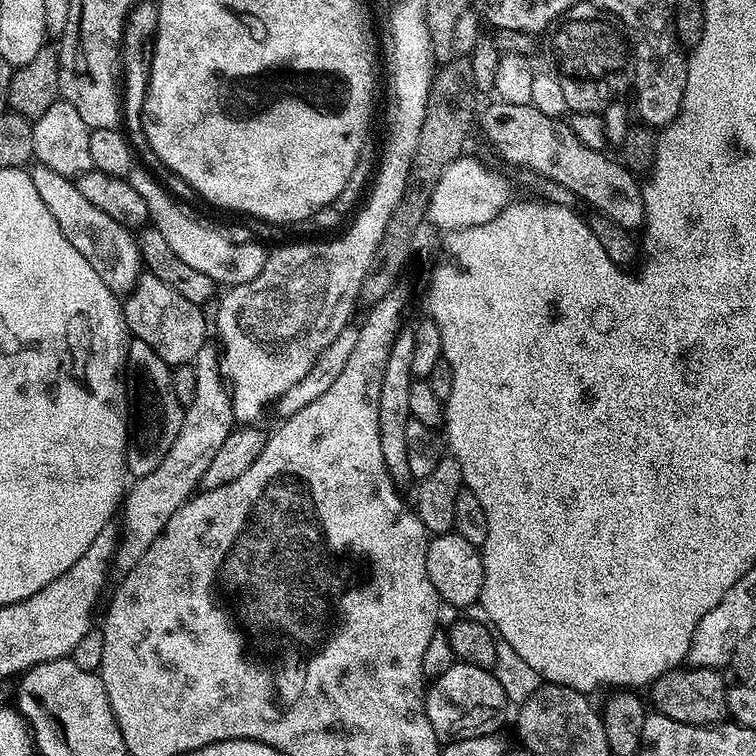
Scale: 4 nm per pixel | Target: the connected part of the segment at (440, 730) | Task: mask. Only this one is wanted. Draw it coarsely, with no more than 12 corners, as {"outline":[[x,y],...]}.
{"outline":[[459,662],[427,685],[444,742],[499,733],[510,708],[489,669]]}

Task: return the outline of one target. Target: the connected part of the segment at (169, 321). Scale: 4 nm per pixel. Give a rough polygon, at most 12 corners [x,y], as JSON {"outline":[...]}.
{"outline":[[141,275],[124,321],[170,366],[209,339],[205,309]]}

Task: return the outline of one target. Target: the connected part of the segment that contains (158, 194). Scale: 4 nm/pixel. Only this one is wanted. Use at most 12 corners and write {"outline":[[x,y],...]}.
{"outline":[[146,169],[127,180],[170,250],[217,286],[249,284],[268,252],[187,212]]}

